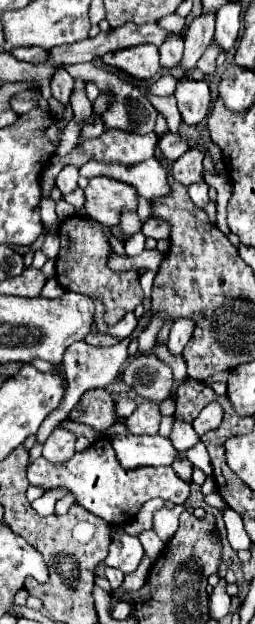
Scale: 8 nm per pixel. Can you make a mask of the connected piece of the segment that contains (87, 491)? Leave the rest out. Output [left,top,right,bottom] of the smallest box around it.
[28,439,190,527]

